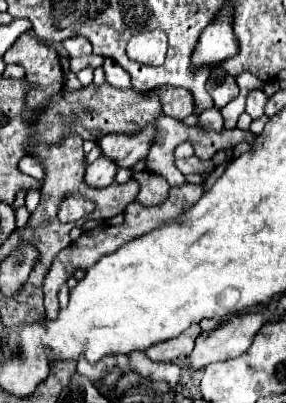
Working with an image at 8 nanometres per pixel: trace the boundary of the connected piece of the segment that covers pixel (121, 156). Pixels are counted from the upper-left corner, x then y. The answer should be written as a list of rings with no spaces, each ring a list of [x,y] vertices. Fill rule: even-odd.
[[[145,128],[145,132],[139,132],[139,136],[109,134],[103,136],[97,144],[101,148],[101,156],[115,162],[117,168],[131,168],[133,164],[137,164],[147,156],[151,142],[153,142],[153,128]]]

